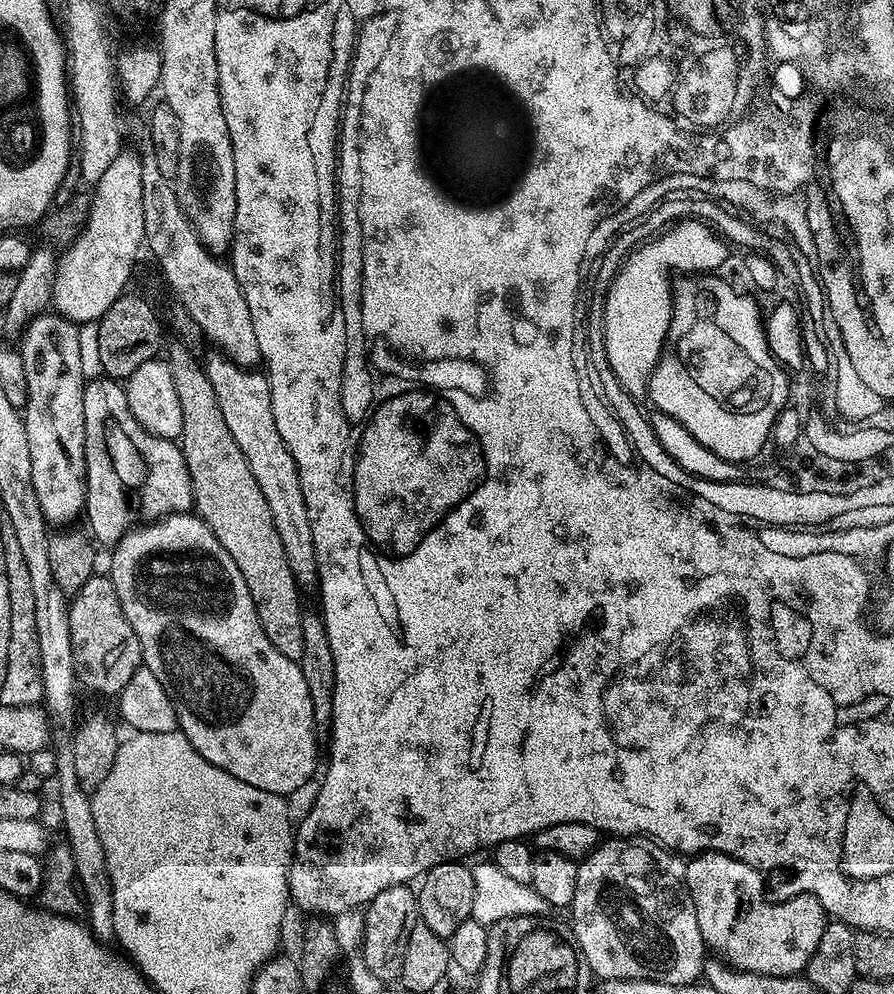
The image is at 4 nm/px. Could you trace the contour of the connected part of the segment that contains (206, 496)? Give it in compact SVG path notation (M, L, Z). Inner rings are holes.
M222 410L216 412L216 416L204 416L204 424L188 424L188 440L180 437L178 443L184 454L186 470L192 479L195 507L200 507L199 515L211 528L214 538L218 538L226 554L234 558L234 566L238 566L246 582L266 638L274 642L274 650L280 650L286 654L286 658L300 661L302 607L296 594L298 585L286 562L278 530L268 516L266 498L262 498L262 490L254 487L250 466L242 450L238 450L234 434L230 434L227 429L222 419Z

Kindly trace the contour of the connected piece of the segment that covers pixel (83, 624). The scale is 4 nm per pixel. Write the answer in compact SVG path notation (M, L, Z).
M92 575L71 597L68 605L70 646L77 681L92 692L116 698L126 682L130 682L134 670L141 667L140 643L130 622L126 622L122 602L118 602L118 590L114 590L107 575L100 575Z

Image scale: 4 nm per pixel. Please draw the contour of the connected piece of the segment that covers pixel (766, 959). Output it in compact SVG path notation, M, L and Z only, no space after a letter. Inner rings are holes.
M702 852L693 855L691 859L685 863L684 866L684 881L688 887L688 892L692 895L694 902L694 910L698 918L698 930L702 930L702 938L704 939L705 949L712 948L717 957L723 960L725 964L735 968L738 972L749 972L750 974L766 974L767 976L799 976L805 971L810 962L810 958L814 954L814 950L818 950L818 941L822 938L824 933L824 926L826 923L826 913L824 907L818 902L818 898L809 896L807 894L795 894L789 900L780 900L777 904L771 904L770 901L764 900L764 880L759 868L751 868L746 862L735 860L732 856L727 856L721 852Z

